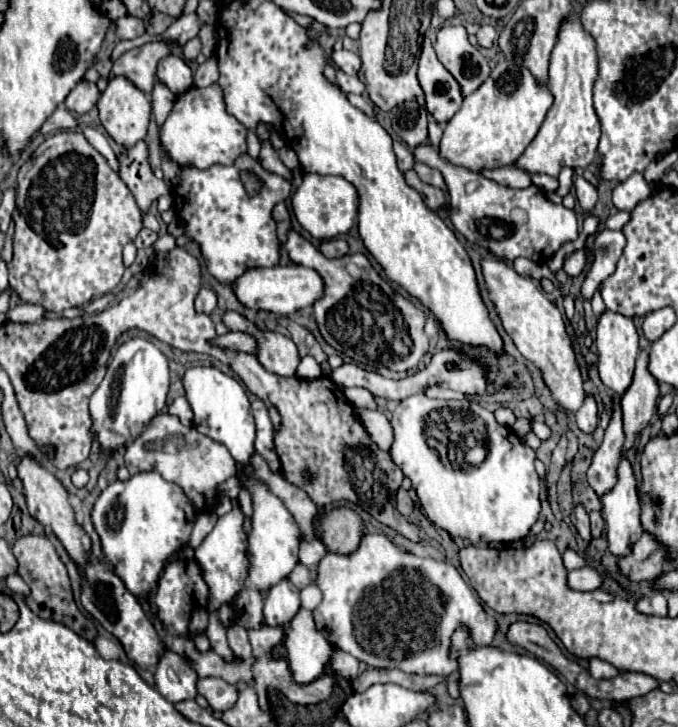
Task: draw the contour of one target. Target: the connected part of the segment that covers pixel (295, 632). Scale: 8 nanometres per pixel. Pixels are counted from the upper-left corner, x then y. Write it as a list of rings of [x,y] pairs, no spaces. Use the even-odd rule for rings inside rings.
[[[301,608],[297,616],[291,620],[291,632],[286,634],[284,644],[288,653],[288,665],[291,666],[295,682],[301,682],[301,684],[309,684],[315,678],[319,678],[333,656],[333,646],[329,646],[329,642],[325,642],[325,638],[315,630],[311,612],[305,608]]]

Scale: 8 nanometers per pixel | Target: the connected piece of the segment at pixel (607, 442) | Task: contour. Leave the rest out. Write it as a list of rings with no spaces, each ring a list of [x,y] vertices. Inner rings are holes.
[[[621,396],[613,398],[613,412],[611,422],[605,430],[603,442],[597,448],[593,462],[587,470],[587,480],[591,488],[597,492],[597,496],[609,492],[613,488],[613,482],[617,482],[615,470],[621,456],[623,446],[623,424],[621,424]]]

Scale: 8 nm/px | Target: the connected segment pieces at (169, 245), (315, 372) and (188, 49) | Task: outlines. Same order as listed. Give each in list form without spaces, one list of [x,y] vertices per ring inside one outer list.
[[[167,232],[167,234],[159,236],[159,240],[155,242],[155,246],[153,246],[153,248],[155,248],[157,252],[171,252],[175,246],[177,246],[177,244],[175,244],[175,238]]]
[[[303,356],[301,364],[297,368],[297,376],[305,378],[305,380],[315,380],[321,376],[321,366],[315,362],[315,358],[311,356]]]
[[[193,38],[193,40],[189,40],[187,44],[183,44],[183,46],[181,46],[181,52],[183,52],[183,58],[185,58],[187,62],[193,62],[193,60],[197,58],[197,54],[201,52],[199,38]]]

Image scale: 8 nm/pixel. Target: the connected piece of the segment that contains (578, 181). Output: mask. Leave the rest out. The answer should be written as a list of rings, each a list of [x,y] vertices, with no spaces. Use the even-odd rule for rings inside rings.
[[[575,176],[573,186],[575,186],[575,194],[577,194],[577,202],[579,202],[581,210],[589,214],[593,210],[593,206],[597,204],[597,190],[583,176]]]

